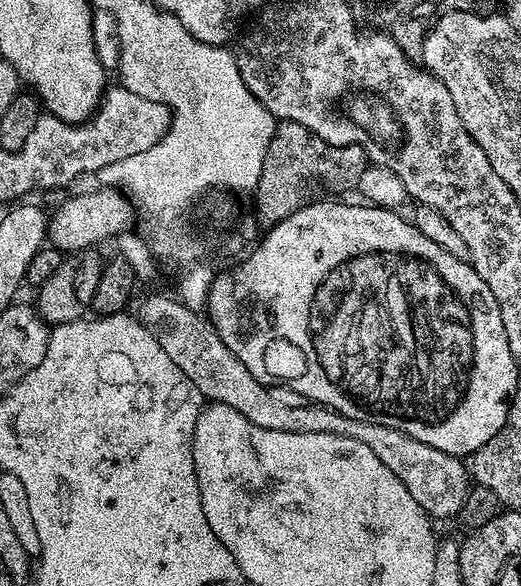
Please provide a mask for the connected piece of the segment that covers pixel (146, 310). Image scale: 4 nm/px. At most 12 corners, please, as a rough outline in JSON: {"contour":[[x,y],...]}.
{"contour":[[173,295],[136,319],[199,397],[285,433],[368,446],[434,520],[470,489],[461,457],[326,405],[287,407]]}

